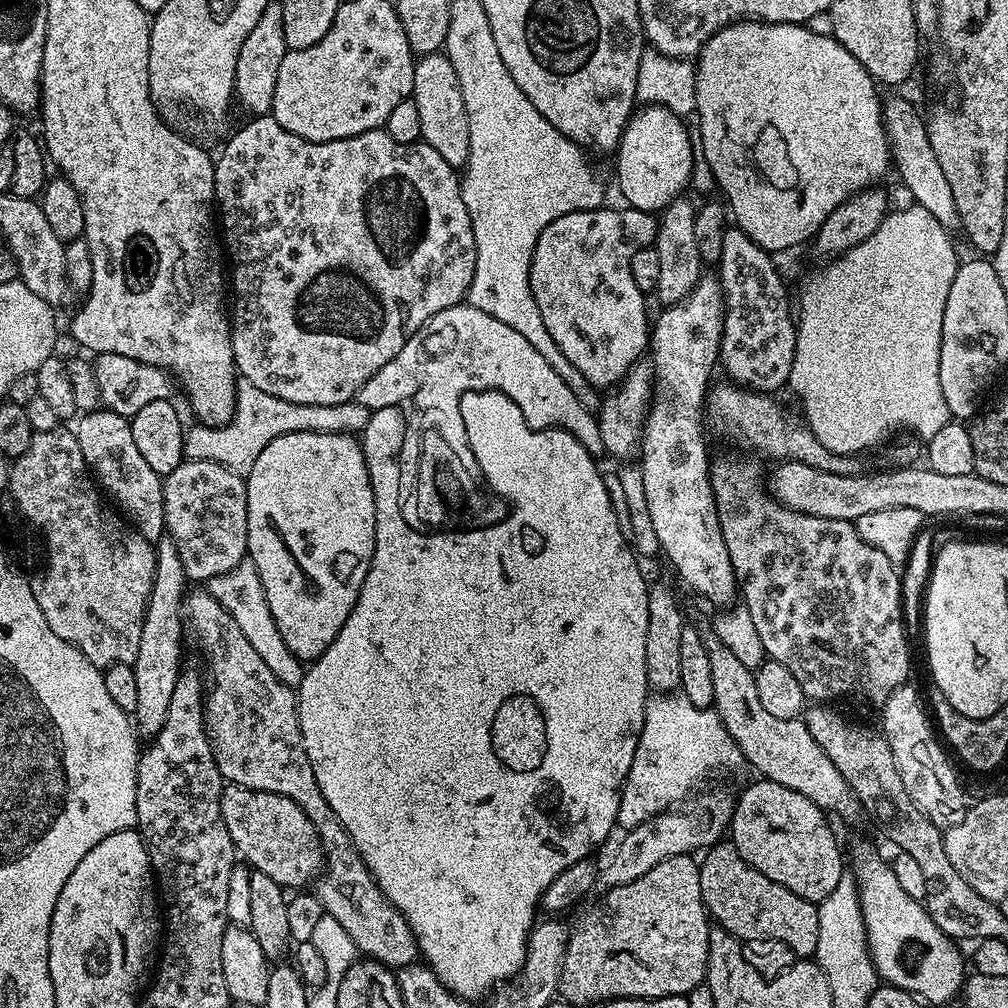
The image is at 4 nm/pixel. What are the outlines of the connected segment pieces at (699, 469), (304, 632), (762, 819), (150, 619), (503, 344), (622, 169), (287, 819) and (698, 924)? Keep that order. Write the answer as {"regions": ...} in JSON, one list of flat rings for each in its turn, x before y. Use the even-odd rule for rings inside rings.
{"regions":[[[701,275,700,281,686,298,676,304,667,305,663,311,657,320,655,317,650,328,650,367,654,387,639,446,642,453,639,457,640,488,644,491,644,508,648,511,648,524,652,527,665,558,672,563,673,570,702,599,709,600,712,604,728,606,733,603,732,599,737,599,738,585,734,566,730,562,730,550,726,550,726,538,722,538,720,515,716,512,716,499,708,473,710,455,708,456,708,448,704,445,706,397,710,391,708,379,712,376,712,367,716,368,720,359,720,343,723,338,725,308,719,279,715,275]],[[295,432,282,434,282,438,274,438,262,454,254,461,254,466,246,473,246,530,248,531,247,559,254,562,258,570,258,578,262,578,262,590,266,590,266,602,270,605,270,614,274,614,274,623,278,625,278,634,282,634,282,642,302,662,317,660,338,638,338,630,350,618,350,610,354,610,354,602,362,590,362,582,372,565,374,546,376,545,376,507,374,506,374,490,370,482,370,474,364,457,364,445,355,435,347,432,322,434,321,432]],[[756,778,756,781,745,790,741,796,737,795,734,800,732,809,732,822,730,825,730,842,738,850,738,854,747,864,754,866,754,870,758,870,762,874,766,874,766,878,770,878,774,882,778,882,778,886,786,886,786,890,790,890,794,894,798,894,798,898,806,898,811,904,819,905,820,901,830,898,834,886,838,886,838,882,846,875,846,856,840,853,840,844,836,841,836,836,832,833,832,828,828,825,829,817,818,806,814,806,814,802,810,802,810,798,806,798,803,794,798,794,798,790,790,790,790,786,778,786,778,782]],[[163,538,154,544,156,549,156,569,154,570,154,582,150,590,150,598,146,606,146,614,142,622,142,642,138,642,138,658,132,663,134,679,138,685,138,706,134,713,134,728,141,737,151,738,162,730,166,722,166,714,170,710,170,697,174,695,174,686,178,682,182,671,180,655,184,648,180,643,186,640,186,617,184,611,184,598,186,587,189,583,188,576,184,573,182,558,178,558,178,550,170,538]],[[467,302,450,306,427,320,374,378,366,378,358,399,373,410,415,406,432,414,447,414,460,411,463,392,487,388,506,394,532,428,565,428,591,456,599,457,604,452,599,419,593,409,584,408,574,398,566,382,554,374,554,366,518,330,510,330,506,322,482,314]],[[644,104,633,111,620,139,620,147,614,153,616,180,620,183,625,205,659,213,691,182,694,142,688,138,688,128,683,122,679,115,660,104]],[[228,784,220,796,219,805,232,844,243,859,246,857,245,863,255,871,269,875,286,890,313,883,321,875,326,864,324,849,314,824,296,802,285,795]],[[691,855,666,858,642,878,626,886,609,888,593,908,571,925,562,958,559,995,569,1005,603,1005,606,1000,653,1000,663,996,687,996,694,986,705,983,708,974,708,929,710,917,704,908,700,865]]]}

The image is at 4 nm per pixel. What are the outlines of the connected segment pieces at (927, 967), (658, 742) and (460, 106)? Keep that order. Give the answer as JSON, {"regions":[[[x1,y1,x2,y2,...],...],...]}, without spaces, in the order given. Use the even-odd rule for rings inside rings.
{"regions":[[[860,840,853,846,852,856,850,852,850,872,856,882,862,918,866,926,868,953,876,967,877,977,883,983,893,984,912,993,913,996,920,997,925,1005,948,1003,948,1005,951,1005,959,997,966,979,966,971,964,972,966,956,965,953,963,956,956,949,959,948,957,941,947,936,942,930,938,930,938,926,930,918,930,914,923,903,910,898,910,894,906,894,906,890,902,890,897,876,894,875,891,863,887,859,883,860,876,853,874,845]],[[683,694,651,697,644,711,642,734,627,778,620,790,617,827,638,827,644,820,673,809,713,771,743,765,740,747,715,709,698,708]],[[443,51,431,52,417,59,414,66,414,86,411,100,418,106,422,121,420,140,429,144,451,168,463,169,470,154,470,122,466,118,466,106,462,102,462,90,458,86,458,74]]]}

